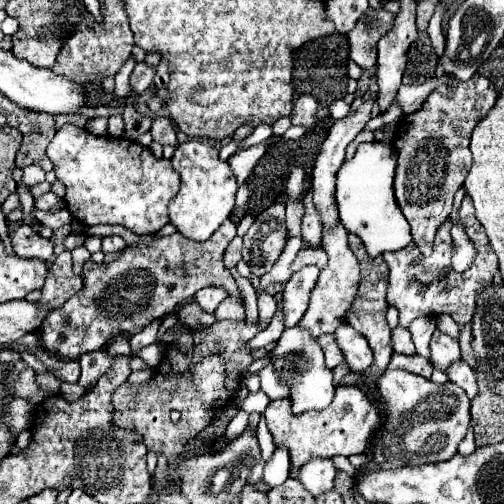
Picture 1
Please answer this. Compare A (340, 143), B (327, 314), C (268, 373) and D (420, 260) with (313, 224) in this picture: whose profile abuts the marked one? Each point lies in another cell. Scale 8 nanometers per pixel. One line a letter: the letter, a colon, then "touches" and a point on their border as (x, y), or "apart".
A: touches (316, 209)
B: touches (321, 238)
C: apart
D: apart

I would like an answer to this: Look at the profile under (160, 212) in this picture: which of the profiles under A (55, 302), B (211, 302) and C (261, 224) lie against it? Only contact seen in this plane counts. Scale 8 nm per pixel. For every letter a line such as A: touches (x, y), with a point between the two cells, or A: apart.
A: apart
B: apart
C: apart

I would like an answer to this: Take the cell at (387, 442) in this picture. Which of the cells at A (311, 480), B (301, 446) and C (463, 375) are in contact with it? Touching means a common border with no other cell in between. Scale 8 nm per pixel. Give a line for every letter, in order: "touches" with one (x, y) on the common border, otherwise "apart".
A: apart
B: touches (381, 418)
C: touches (460, 389)

